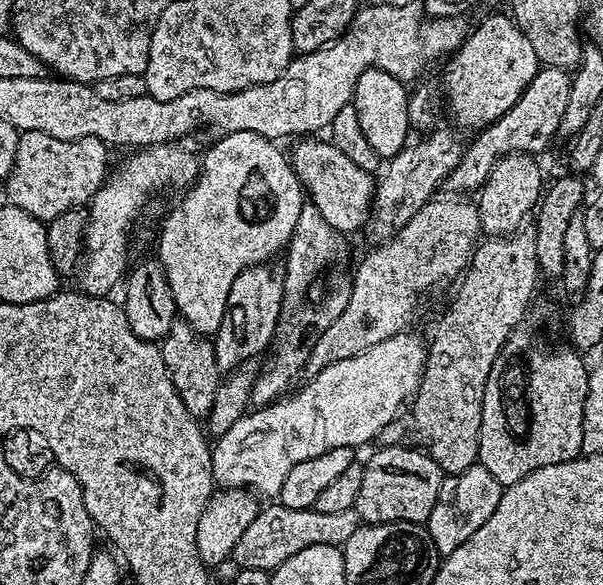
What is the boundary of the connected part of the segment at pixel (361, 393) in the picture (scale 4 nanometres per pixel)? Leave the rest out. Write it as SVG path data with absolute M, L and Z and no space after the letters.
M408 334L378 341L374 349L366 349L358 357L334 361L311 376L300 392L238 417L212 447L213 480L221 488L242 487L260 497L276 497L290 469L301 461L329 449L360 449L363 443L373 442L415 395L424 376L425 340Z

